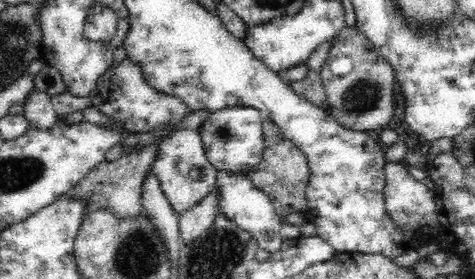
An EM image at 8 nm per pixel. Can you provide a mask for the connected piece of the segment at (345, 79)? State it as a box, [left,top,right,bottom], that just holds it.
[321,26,395,132]

